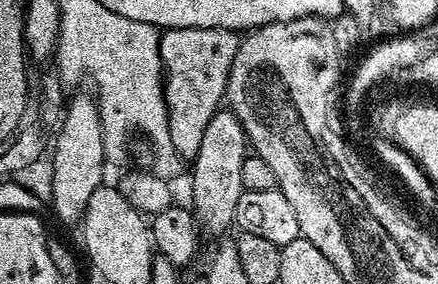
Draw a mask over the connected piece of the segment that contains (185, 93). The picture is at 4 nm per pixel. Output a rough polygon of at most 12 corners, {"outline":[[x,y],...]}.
{"outline":[[160,34],[169,137],[185,161],[224,102],[240,36]]}

